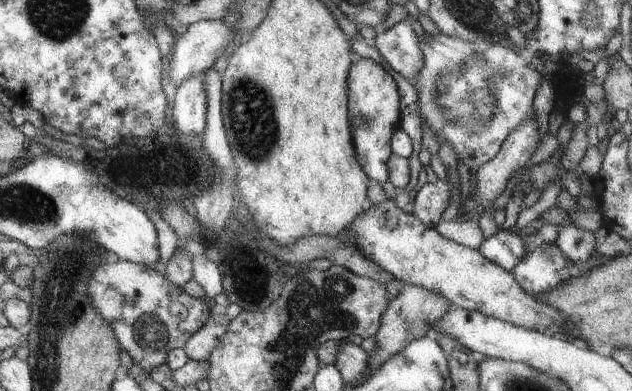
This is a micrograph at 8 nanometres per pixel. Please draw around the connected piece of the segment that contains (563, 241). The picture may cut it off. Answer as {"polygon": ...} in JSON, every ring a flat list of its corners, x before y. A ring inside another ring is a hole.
{"polygon":[[565,223,561,226,554,245,566,259,578,267,580,274,584,274,587,271,584,265,595,252,596,238,594,232]]}

